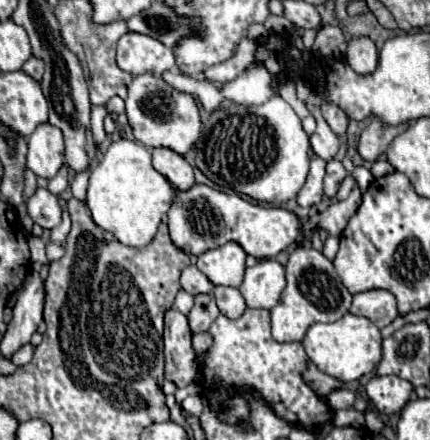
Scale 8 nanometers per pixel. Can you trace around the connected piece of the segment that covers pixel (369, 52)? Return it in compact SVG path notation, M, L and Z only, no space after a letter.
M354 37L348 41L346 63L360 75L374 73L378 65L378 49L370 37Z

